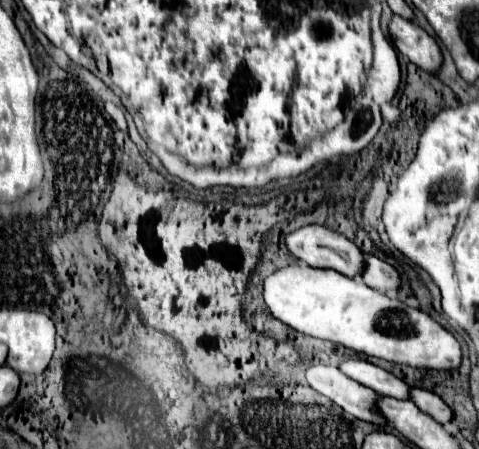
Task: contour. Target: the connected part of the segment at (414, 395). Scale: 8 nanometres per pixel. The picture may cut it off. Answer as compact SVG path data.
M409 388L409 400L425 414L429 414L433 420L437 420L439 424L449 424L453 412L449 410L449 406L431 390L425 388Z

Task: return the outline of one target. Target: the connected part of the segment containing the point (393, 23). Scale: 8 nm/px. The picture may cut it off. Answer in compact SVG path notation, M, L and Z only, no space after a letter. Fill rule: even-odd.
M393 14L389 24L389 36L395 44L395 48L407 56L413 64L427 72L435 72L441 66L441 50L437 42L417 24Z

